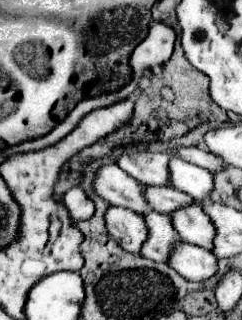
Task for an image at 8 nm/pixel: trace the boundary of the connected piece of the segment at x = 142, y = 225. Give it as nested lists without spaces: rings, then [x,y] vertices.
[[[109,207],[107,211],[107,229],[111,237],[129,253],[139,255],[143,243],[149,237],[149,227],[141,215],[121,207]]]

